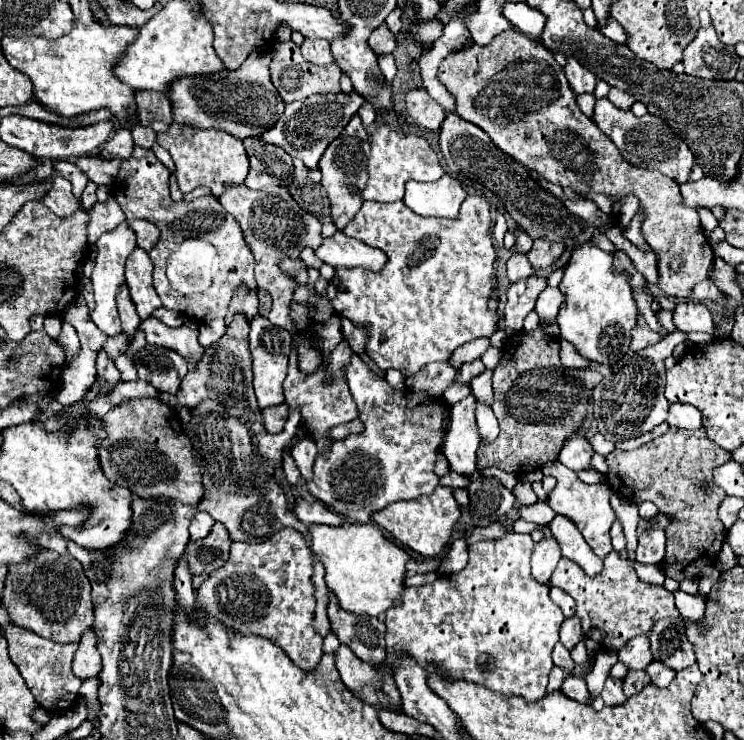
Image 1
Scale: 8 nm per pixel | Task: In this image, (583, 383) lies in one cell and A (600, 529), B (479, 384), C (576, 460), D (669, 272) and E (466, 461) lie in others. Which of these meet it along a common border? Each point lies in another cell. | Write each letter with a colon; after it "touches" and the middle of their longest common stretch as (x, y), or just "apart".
A: touches (547, 462)
B: touches (492, 388)
C: touches (564, 442)
D: apart
E: touches (475, 456)

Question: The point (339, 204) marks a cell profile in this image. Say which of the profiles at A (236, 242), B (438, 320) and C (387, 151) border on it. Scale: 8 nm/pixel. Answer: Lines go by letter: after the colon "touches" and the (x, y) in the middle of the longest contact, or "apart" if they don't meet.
A: apart
B: touches (353, 216)
C: touches (366, 170)

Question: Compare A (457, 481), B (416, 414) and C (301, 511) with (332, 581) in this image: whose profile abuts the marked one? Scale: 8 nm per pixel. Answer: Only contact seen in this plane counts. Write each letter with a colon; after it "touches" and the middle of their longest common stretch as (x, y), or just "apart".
A: apart
B: touches (357, 522)
C: touches (327, 525)

